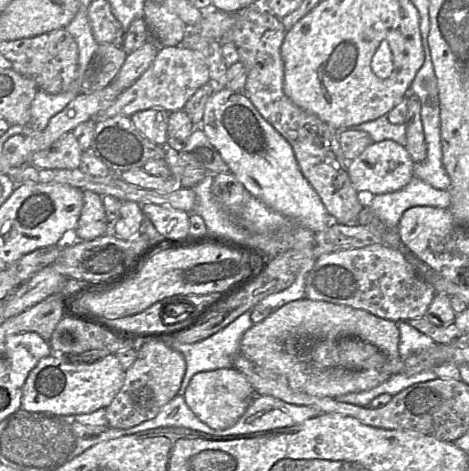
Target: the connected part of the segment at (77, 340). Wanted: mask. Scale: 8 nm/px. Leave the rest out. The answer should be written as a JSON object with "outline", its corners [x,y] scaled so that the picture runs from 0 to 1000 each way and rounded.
{"outline":[[[136,673],[122,688],[111,715],[104,724],[111,752],[136,754],[143,758],[183,758],[190,752],[200,752],[203,764],[220,760],[232,752],[247,752],[262,743],[292,743],[313,720],[262,720],[252,718],[222,696],[162,677]]]}

